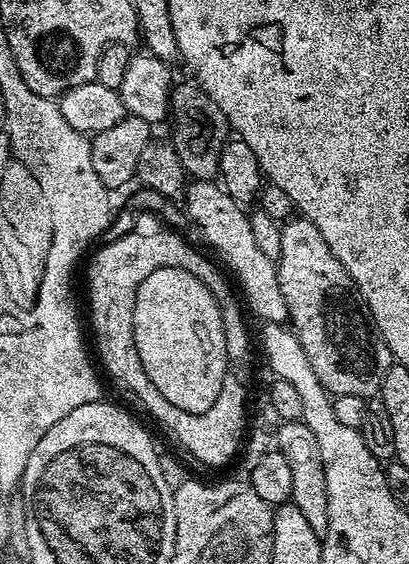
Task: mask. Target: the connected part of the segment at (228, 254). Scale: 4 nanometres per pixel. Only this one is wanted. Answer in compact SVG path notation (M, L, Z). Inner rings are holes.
M192 181L186 187L186 214L194 227L204 234L205 241L224 258L223 266L229 272L236 271L247 310L252 310L264 323L287 324L286 297L282 297L282 285L278 285L276 264L270 257L263 255L254 242L254 232L250 230L248 220L249 212L236 203L219 182Z

